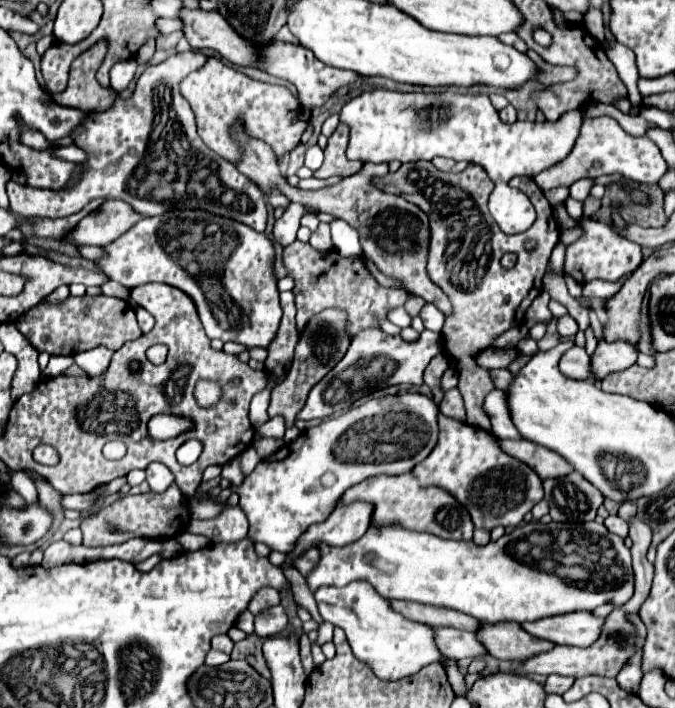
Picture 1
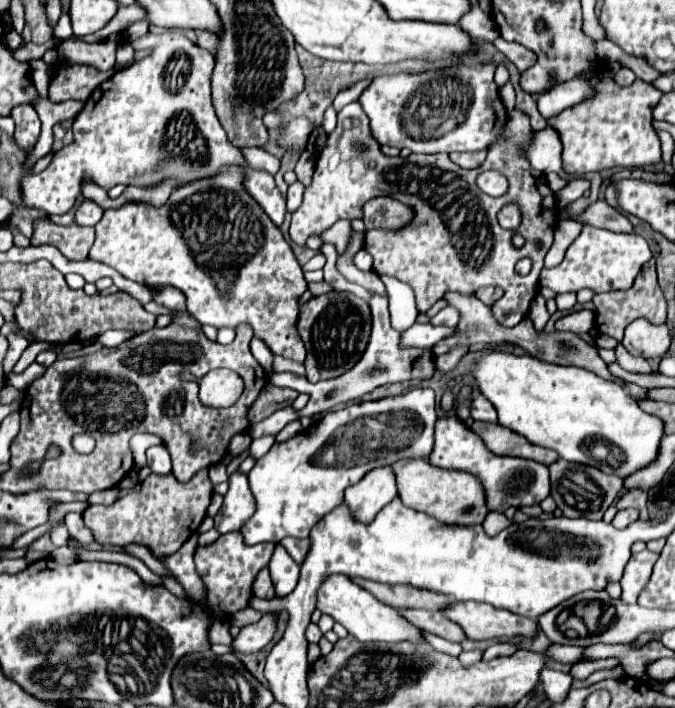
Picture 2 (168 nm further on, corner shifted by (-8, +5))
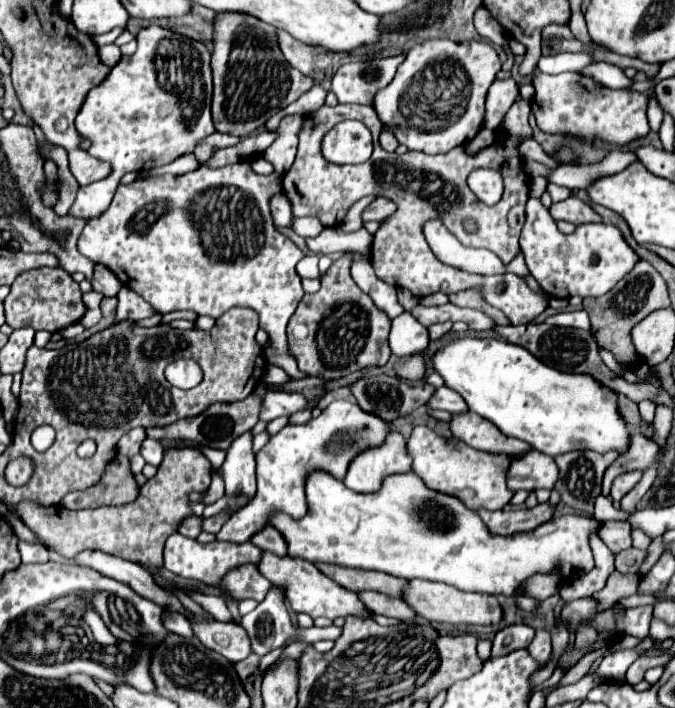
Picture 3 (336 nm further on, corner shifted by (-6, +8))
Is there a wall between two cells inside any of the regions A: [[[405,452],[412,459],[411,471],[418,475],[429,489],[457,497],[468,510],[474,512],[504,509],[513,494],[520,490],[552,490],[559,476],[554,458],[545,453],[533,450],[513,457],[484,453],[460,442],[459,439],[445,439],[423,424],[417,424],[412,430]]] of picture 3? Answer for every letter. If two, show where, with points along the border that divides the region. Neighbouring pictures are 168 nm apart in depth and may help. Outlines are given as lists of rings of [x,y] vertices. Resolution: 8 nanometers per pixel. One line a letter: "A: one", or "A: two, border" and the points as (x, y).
A: two, border (512, 457), (504, 472), (507, 488), (512, 494)

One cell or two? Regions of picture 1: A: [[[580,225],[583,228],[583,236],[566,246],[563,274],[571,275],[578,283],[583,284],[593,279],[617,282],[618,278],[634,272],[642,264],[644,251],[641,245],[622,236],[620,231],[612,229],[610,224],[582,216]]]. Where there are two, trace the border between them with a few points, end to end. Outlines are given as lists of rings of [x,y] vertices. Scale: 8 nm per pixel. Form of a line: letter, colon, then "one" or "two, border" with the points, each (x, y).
A: one

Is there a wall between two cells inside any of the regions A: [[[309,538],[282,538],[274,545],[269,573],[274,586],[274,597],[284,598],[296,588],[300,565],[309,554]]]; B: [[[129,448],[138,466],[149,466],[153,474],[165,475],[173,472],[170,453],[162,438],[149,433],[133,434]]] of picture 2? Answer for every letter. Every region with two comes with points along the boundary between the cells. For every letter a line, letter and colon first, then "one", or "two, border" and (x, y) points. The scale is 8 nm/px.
A: two, border (277, 543), (281, 545), (298, 565)
B: two, border (162, 443), (153, 445), (145, 453), (147, 465)

